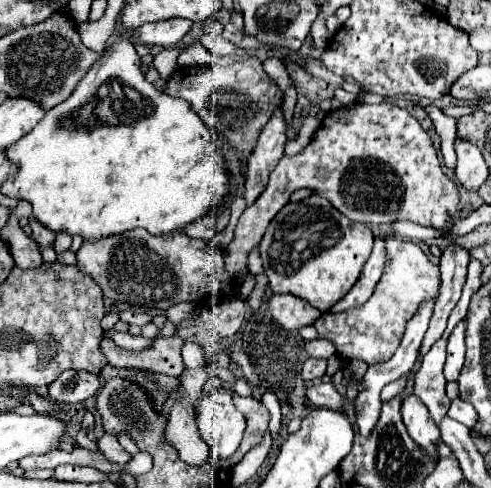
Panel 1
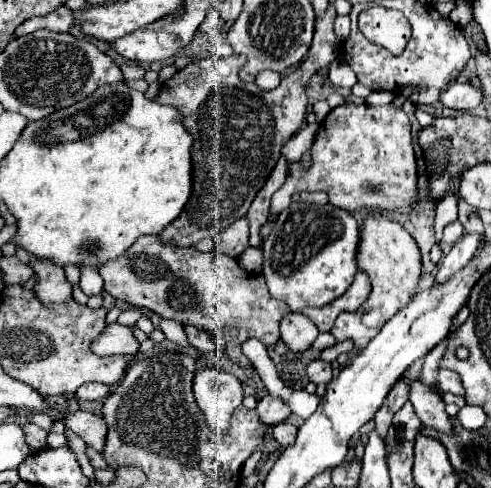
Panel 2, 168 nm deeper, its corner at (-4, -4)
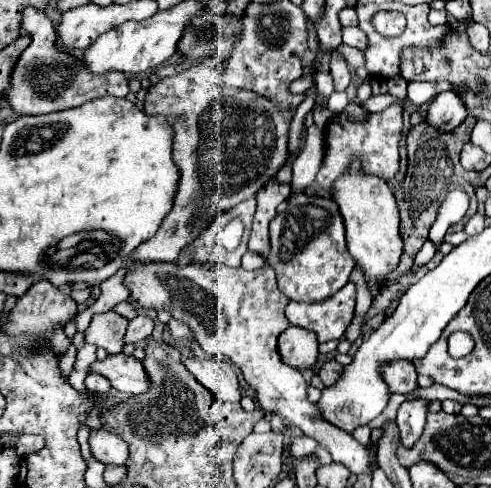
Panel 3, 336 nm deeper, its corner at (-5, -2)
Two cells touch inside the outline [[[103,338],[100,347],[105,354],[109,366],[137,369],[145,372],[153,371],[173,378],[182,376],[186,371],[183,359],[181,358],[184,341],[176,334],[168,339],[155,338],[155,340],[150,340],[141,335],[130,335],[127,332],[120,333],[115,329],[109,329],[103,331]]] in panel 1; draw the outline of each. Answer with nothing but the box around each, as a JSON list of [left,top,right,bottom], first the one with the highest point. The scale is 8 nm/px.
[[103,329,152,351],[100,334,186,378]]

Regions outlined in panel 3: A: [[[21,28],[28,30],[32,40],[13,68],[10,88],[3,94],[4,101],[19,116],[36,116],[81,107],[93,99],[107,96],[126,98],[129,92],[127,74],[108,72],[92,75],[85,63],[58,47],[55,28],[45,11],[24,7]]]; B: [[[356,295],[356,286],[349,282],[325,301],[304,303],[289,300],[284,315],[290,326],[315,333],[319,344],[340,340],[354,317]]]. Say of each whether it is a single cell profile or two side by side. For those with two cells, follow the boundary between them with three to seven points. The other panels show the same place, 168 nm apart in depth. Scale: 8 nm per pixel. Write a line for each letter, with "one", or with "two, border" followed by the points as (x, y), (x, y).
A: one
B: one

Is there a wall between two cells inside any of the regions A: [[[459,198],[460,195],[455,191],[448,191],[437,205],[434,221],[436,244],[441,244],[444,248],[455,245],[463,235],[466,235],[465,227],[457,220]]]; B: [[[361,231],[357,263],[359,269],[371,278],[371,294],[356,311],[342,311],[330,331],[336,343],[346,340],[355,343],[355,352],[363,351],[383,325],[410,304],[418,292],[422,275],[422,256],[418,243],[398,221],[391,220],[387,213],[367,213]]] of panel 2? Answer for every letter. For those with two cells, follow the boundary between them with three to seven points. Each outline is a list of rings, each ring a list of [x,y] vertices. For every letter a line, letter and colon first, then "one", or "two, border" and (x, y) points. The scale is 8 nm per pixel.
A: two, border (456, 220), (449, 222), (442, 229), (441, 243)
B: one

